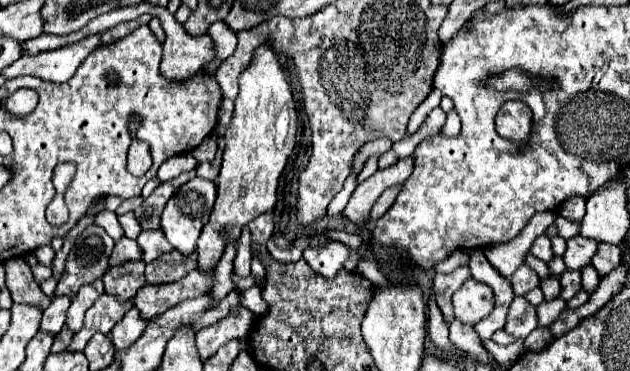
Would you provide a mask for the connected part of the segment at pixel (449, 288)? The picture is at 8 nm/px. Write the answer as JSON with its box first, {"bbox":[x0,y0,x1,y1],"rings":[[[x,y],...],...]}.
{"bbox":[434,268,468,324],"rings":[[[458,268],[456,272],[444,276],[444,274],[436,274],[434,276],[434,298],[436,304],[444,316],[444,320],[450,324],[454,320],[454,312],[452,312],[452,294],[468,280],[468,268]]]}

